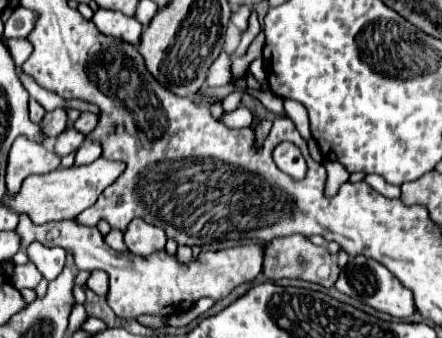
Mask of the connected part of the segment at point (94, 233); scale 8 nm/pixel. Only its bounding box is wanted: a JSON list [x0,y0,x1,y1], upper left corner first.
[17,217,263,319]

